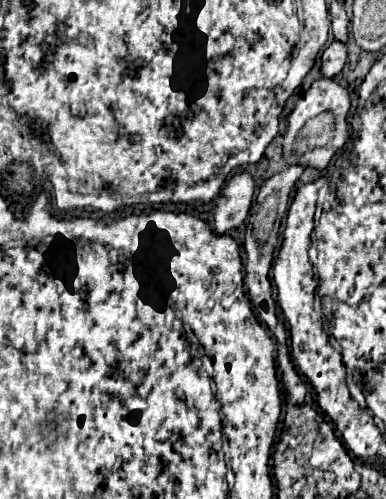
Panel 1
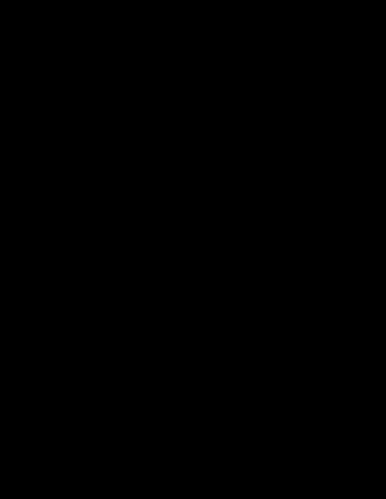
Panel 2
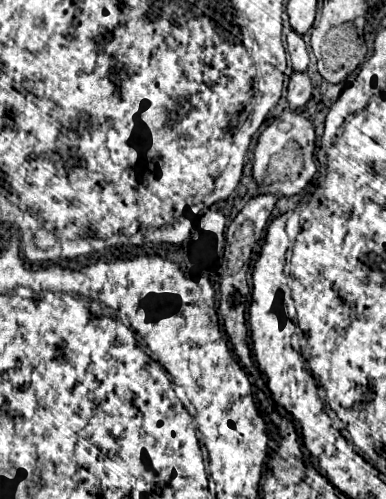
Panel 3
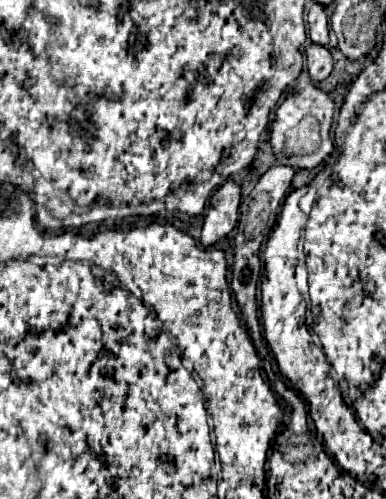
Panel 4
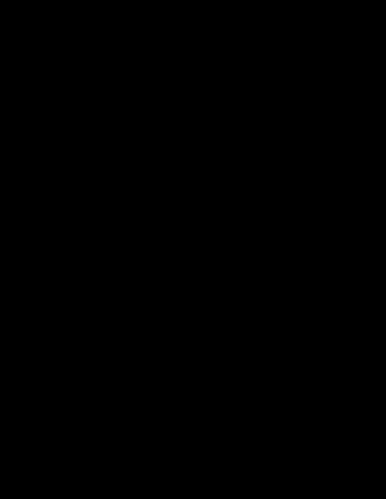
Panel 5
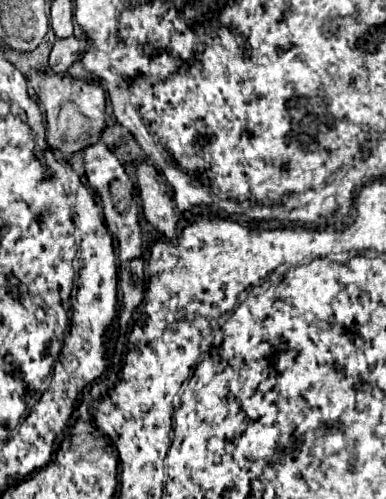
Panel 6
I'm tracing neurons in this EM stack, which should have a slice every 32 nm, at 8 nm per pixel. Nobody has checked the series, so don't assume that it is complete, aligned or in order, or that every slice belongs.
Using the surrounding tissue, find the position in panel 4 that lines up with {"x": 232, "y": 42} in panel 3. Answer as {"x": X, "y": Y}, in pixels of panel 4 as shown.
{"x": 252, "y": 18}

